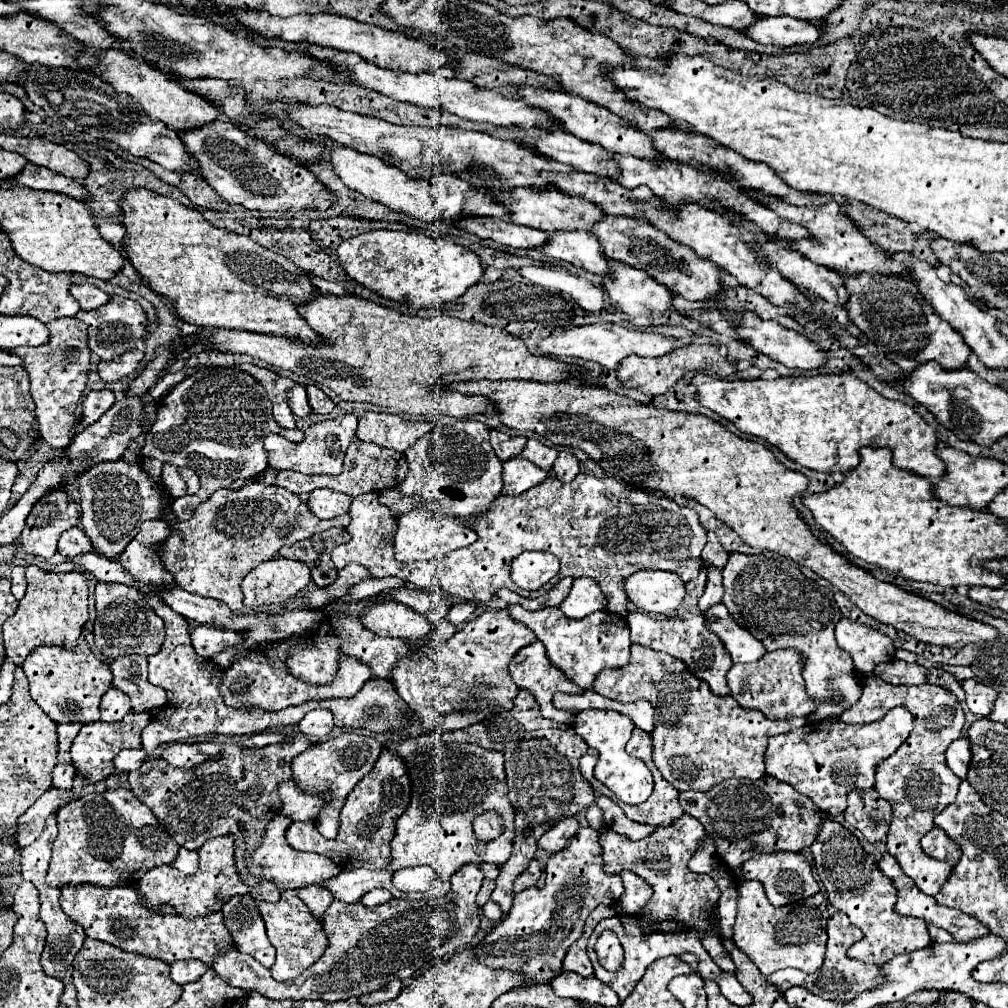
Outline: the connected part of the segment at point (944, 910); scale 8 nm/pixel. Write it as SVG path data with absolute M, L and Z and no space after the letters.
M889 853L883 855L883 859L879 861L879 867L883 869L883 873L891 875L891 879L893 879L893 883L895 883L895 887L897 887L897 903L895 903L895 911L897 911L897 913L901 913L901 915L911 915L911 917L919 917L919 919L923 919L927 925L931 923L931 925L935 925L935 927L943 927L943 929L951 931L957 941L969 941L969 939L983 937L983 935L989 933L987 927L983 927L975 917L965 915L965 913L961 913L959 909L941 905L941 903L935 901L935 897L929 897L929 895L921 893L921 891L917 889L917 885L911 881L911 877L907 877L907 875L903 873L899 861L895 861L895 857L891 857Z

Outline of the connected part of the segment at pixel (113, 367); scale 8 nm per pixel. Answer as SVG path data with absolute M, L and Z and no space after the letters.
M135 349L135 353L123 353L123 357L117 357L115 361L109 361L109 363L101 361L97 371L103 381L113 383L113 381L119 381L127 375L133 375L139 369L141 361L143 361L143 351Z

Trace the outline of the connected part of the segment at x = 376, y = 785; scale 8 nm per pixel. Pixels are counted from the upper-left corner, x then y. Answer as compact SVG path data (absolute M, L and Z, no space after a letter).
M381 751L375 767L367 773L355 789L347 795L347 803L341 811L341 827L337 839L329 841L316 829L313 822L292 822L287 827L287 841L297 851L315 851L329 857L337 867L367 867L367 869L385 869L391 861L391 839L395 837L395 821L405 813L411 797L411 785L403 761L389 753Z

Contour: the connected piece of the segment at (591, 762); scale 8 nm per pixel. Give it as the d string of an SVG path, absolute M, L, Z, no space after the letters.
M589 749L589 751L581 757L581 763L579 763L581 773L583 773L583 777L587 777L587 781L597 781L595 775L593 775L595 763L597 763L597 753L595 753L595 749Z

